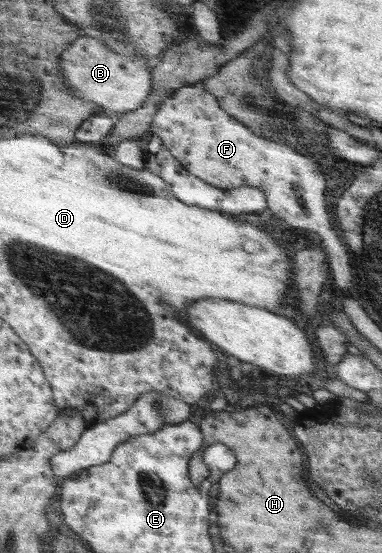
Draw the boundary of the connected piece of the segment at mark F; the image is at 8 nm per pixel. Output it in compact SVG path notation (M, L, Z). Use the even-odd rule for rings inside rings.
M202 82L186 85L177 90L169 99L166 99L154 115L150 127L154 135L163 140L163 144L193 175L205 179L205 183L213 184L218 188L233 189L245 185L259 186L268 200L267 213L271 211L275 217L289 223L289 227L281 225L283 229L305 229L307 233L319 233L316 238L321 240L333 272L334 283L344 297L351 297L349 293L353 289L353 260L349 245L345 245L339 233L331 231L331 219L325 209L325 177L319 167L319 163L303 157L291 147L270 140L267 136L253 132L246 124L241 123L234 116L229 115L220 107L219 100L212 92L209 92Z

